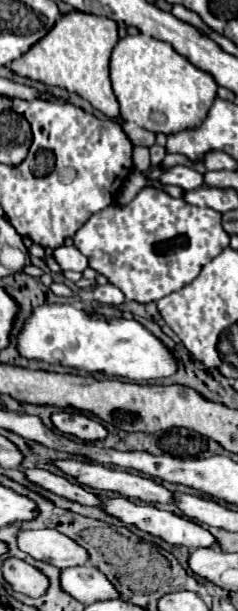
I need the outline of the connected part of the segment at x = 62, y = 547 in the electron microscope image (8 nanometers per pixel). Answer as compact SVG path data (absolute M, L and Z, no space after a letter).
M55 529L21 531L17 535L17 547L33 559L45 561L59 569L87 563L85 549Z

